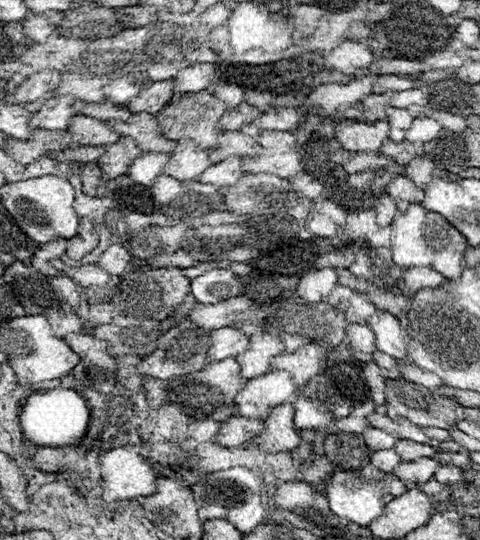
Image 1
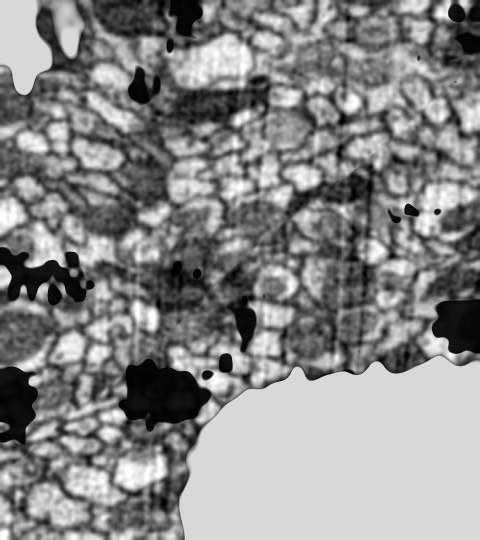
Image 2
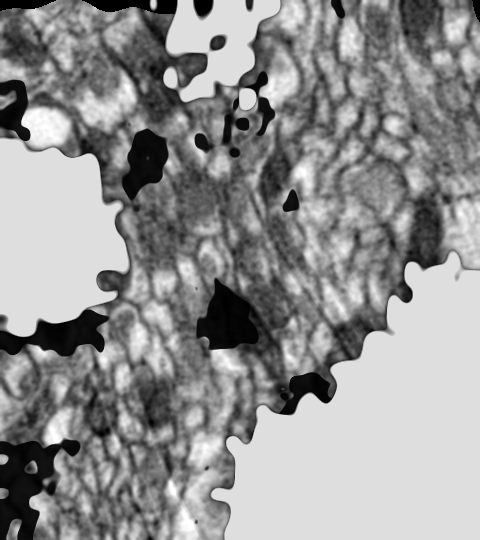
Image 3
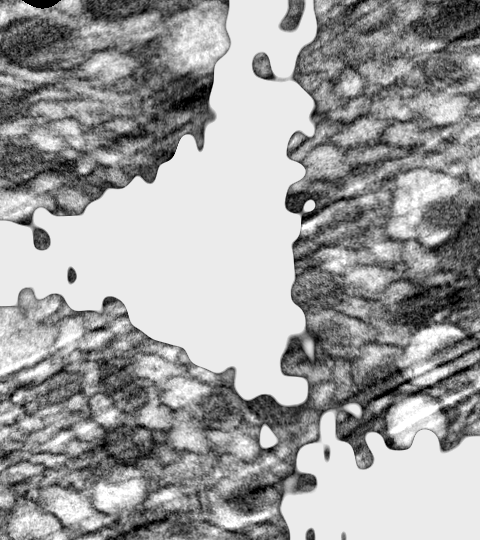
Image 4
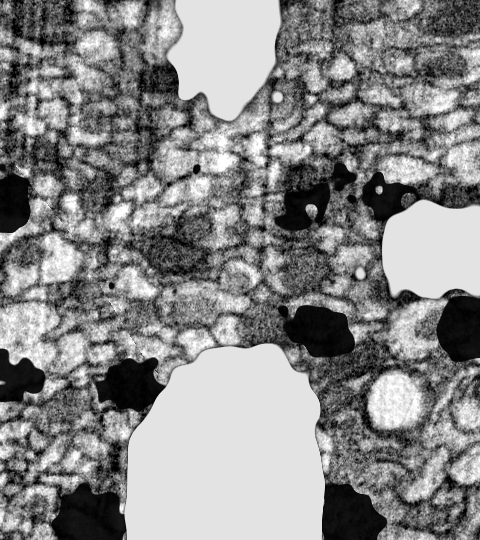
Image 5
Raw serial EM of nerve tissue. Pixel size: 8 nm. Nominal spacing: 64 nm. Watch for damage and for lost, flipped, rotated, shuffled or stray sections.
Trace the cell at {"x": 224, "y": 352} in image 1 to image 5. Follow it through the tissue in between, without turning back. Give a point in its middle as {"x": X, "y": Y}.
{"x": 225, "y": 331}

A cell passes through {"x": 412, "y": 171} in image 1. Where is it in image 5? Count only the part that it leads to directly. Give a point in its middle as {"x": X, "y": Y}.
{"x": 39, "y": 208}

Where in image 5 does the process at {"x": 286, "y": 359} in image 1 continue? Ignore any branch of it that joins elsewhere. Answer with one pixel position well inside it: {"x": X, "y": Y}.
{"x": 151, "y": 350}

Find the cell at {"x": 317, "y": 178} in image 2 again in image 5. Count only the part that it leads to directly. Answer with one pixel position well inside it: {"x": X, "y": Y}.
{"x": 292, "y": 155}

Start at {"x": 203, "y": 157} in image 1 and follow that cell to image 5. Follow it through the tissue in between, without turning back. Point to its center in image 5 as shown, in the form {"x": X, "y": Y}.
{"x": 251, "y": 149}

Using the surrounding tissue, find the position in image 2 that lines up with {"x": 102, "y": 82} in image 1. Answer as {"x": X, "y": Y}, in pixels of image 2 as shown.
{"x": 371, "y": 92}

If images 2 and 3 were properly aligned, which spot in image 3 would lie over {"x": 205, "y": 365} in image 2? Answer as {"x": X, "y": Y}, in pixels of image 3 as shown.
{"x": 152, "y": 337}

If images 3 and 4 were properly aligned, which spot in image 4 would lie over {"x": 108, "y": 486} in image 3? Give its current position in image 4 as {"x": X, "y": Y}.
{"x": 50, "y": 442}

